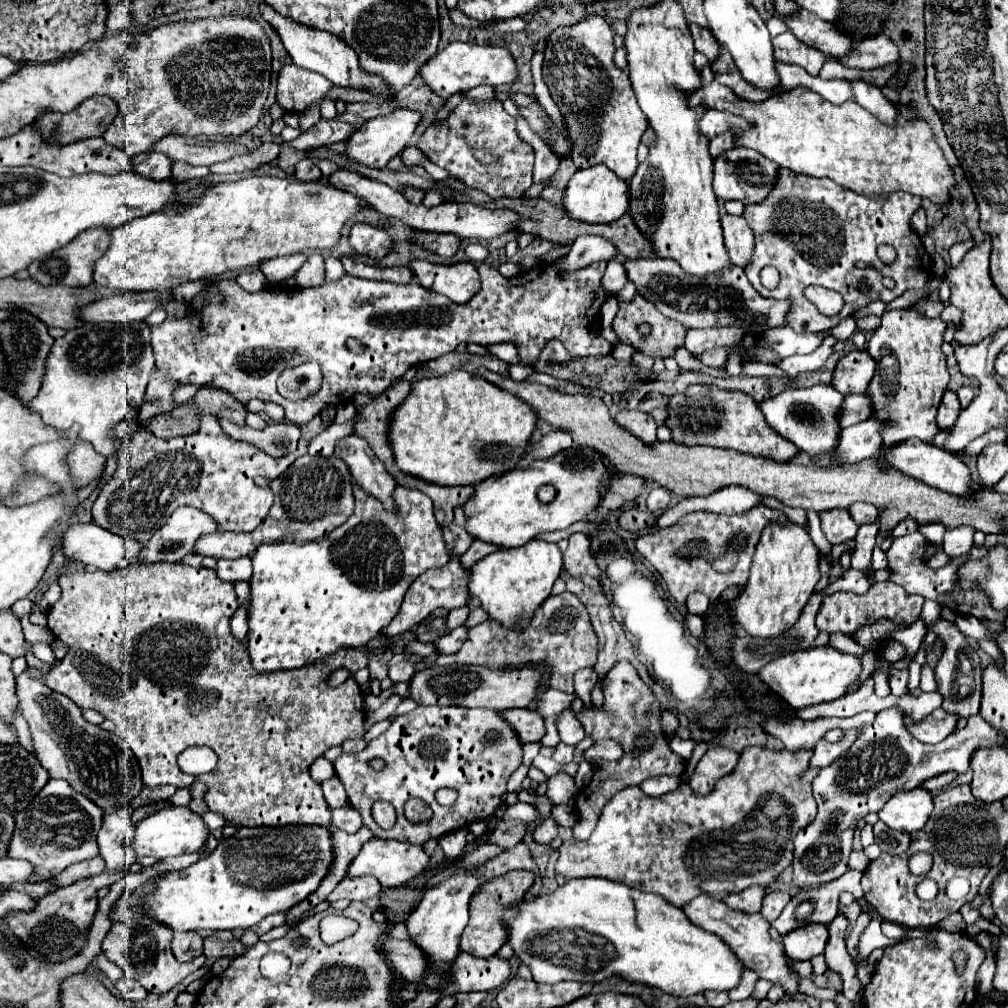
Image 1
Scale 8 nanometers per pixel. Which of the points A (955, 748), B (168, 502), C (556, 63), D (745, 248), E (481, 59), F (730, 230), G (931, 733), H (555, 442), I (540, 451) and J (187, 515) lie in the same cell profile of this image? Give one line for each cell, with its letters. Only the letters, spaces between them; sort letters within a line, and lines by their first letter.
A
B
C
D F
E
G
H I
J

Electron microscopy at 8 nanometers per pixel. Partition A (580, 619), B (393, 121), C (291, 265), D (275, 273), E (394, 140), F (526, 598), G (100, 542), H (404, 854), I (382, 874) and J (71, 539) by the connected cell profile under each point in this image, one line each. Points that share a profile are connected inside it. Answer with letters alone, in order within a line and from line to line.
A
B E
C D
F
G J
H I

